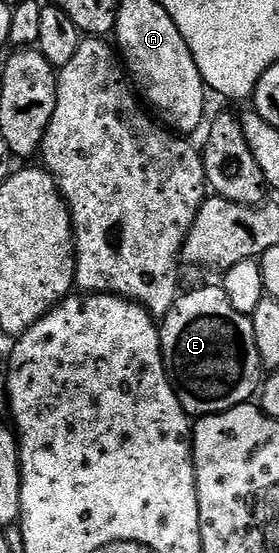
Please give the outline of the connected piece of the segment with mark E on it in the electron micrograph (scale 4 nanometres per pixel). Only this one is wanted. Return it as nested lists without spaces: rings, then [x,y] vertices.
[[[209,285],[206,289],[182,292],[171,311],[160,322],[159,328],[165,370],[186,413],[194,418],[206,417],[254,400],[263,381],[263,366],[259,359],[259,347],[255,347],[253,318],[231,307],[231,299],[227,299],[224,288],[217,286],[216,289],[215,286]]]

